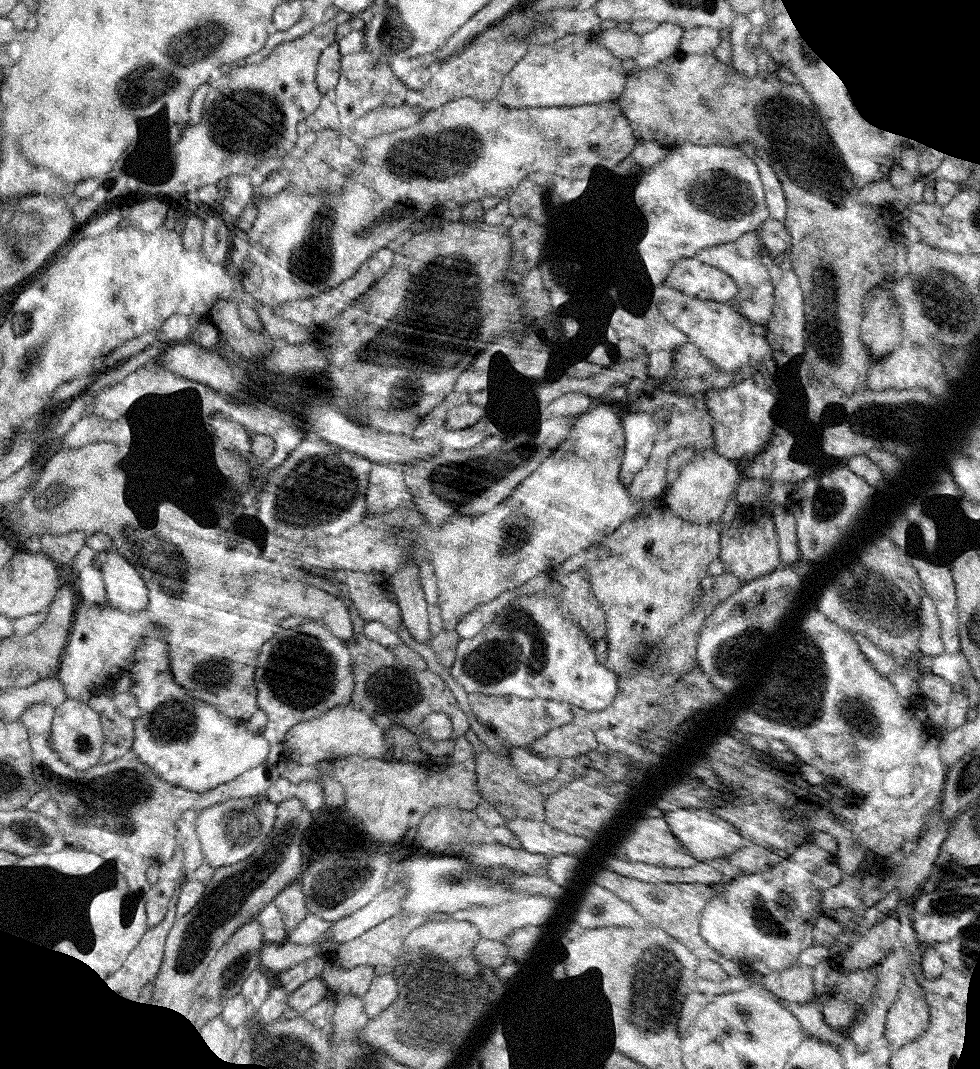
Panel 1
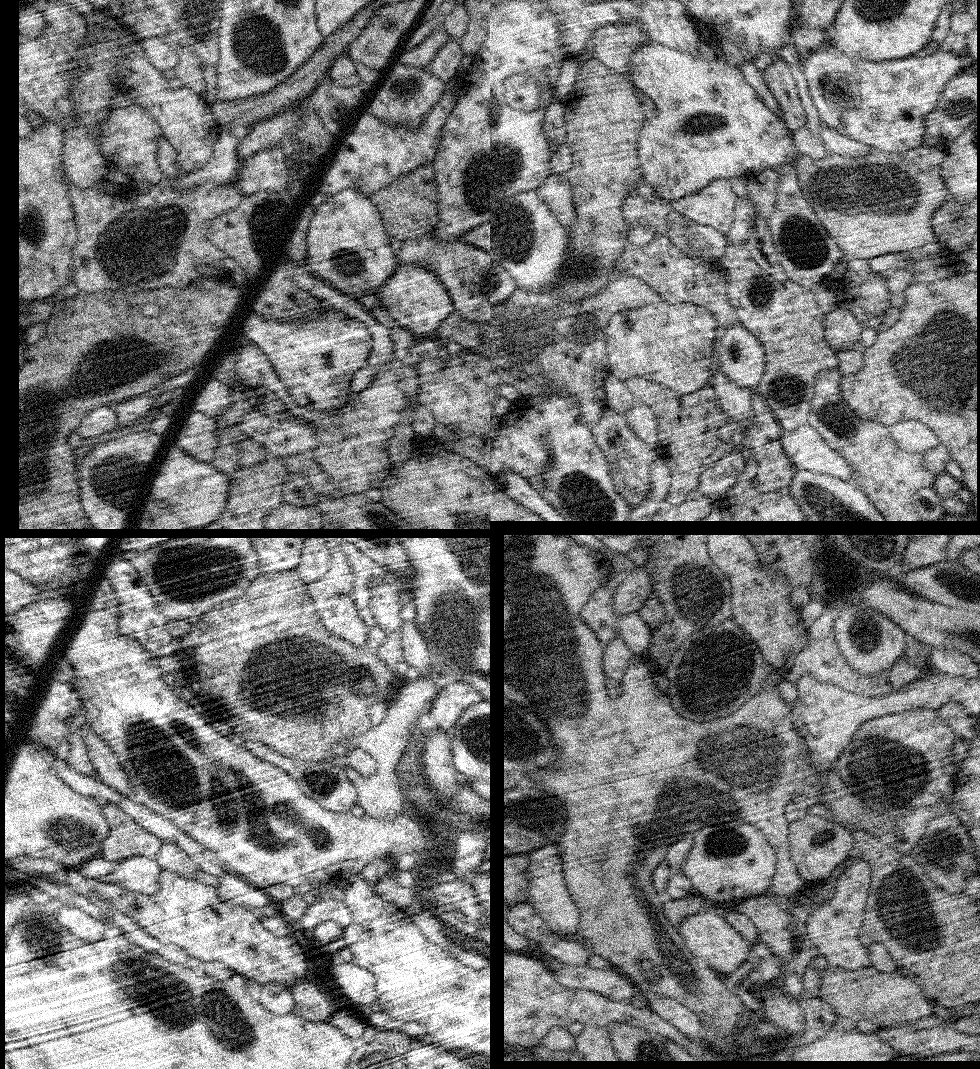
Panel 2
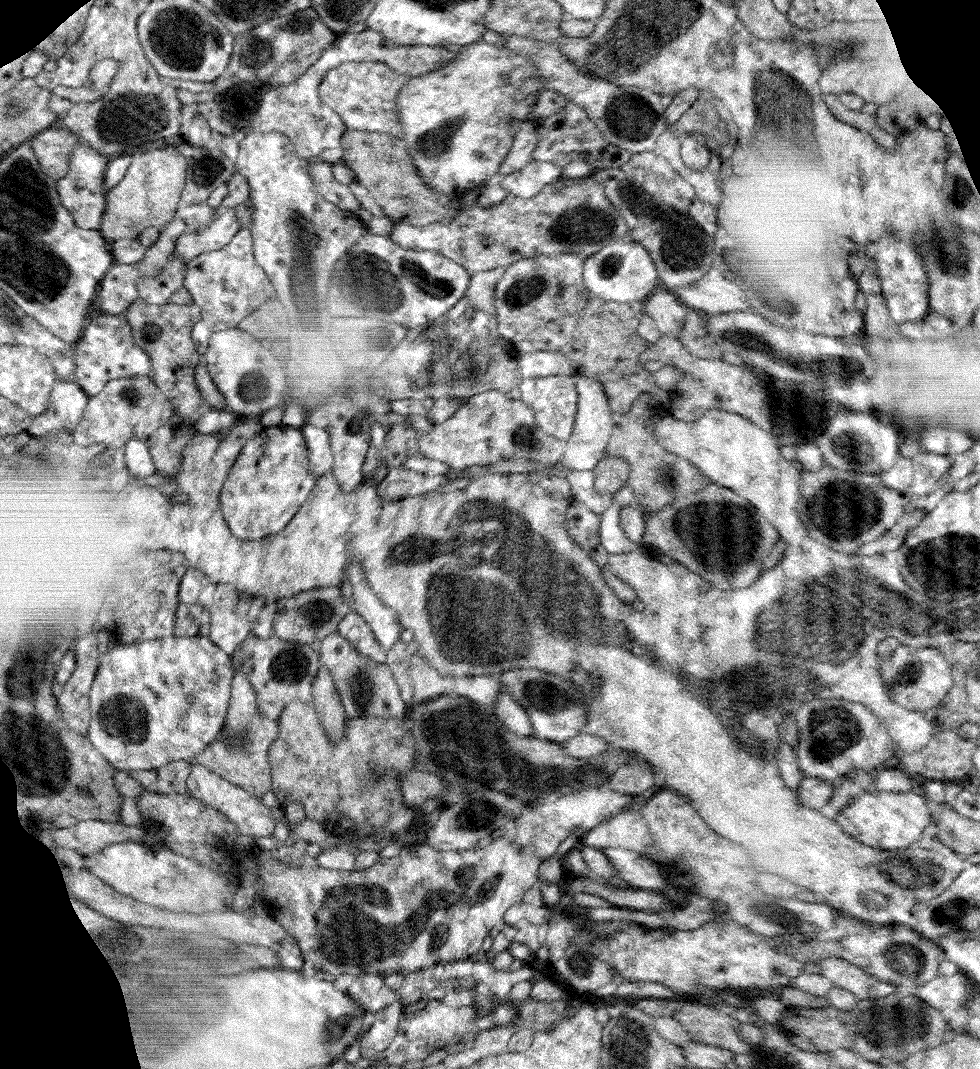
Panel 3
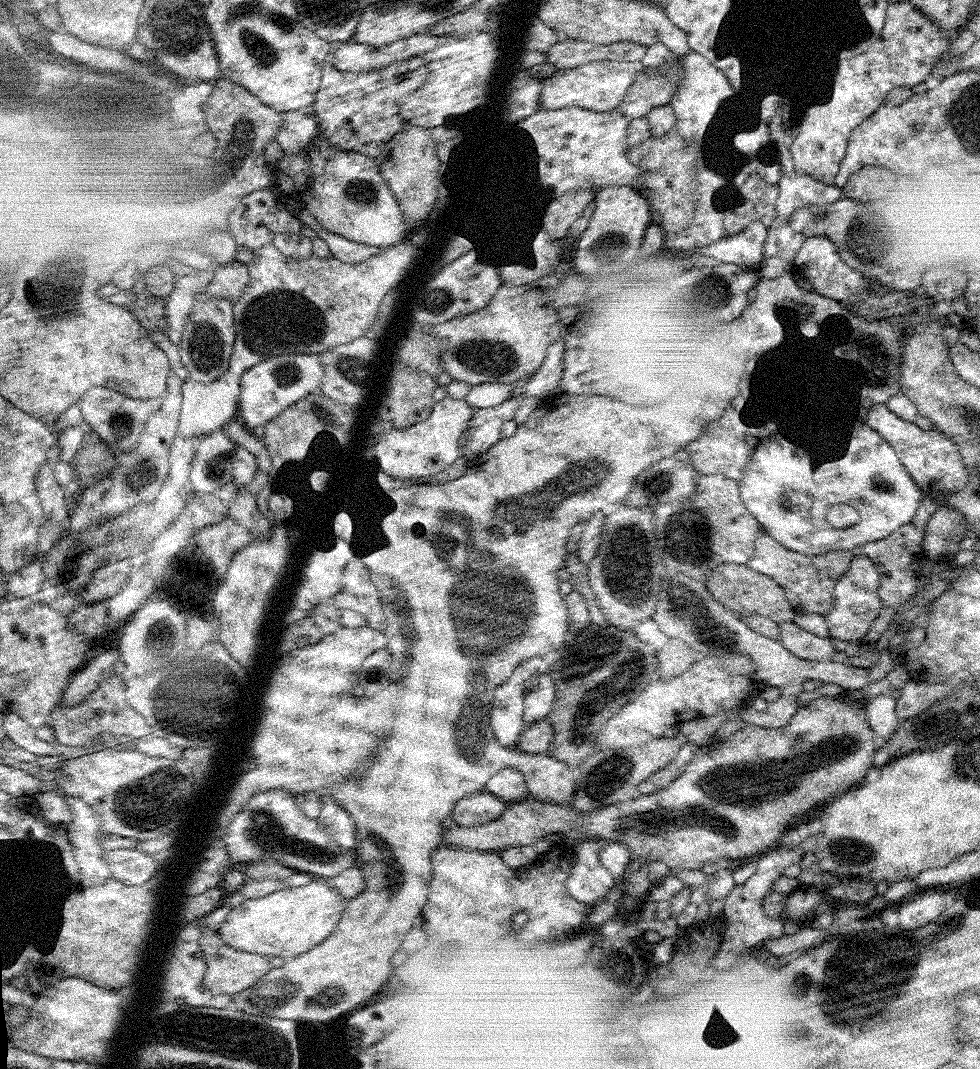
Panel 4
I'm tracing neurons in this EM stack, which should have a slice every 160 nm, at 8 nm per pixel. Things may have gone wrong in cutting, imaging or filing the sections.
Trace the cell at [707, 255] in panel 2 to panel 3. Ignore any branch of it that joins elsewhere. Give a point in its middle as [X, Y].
[527, 183]

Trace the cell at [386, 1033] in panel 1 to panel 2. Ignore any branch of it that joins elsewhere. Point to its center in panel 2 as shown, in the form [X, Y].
[873, 207]

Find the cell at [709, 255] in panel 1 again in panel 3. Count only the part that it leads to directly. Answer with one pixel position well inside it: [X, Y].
[142, 598]

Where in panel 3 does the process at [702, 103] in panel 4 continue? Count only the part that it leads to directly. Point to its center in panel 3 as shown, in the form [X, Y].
[109, 351]

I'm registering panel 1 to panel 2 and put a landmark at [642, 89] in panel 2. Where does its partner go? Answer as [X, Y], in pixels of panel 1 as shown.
[796, 842]

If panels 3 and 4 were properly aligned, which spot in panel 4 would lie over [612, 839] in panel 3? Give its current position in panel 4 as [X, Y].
[524, 866]

